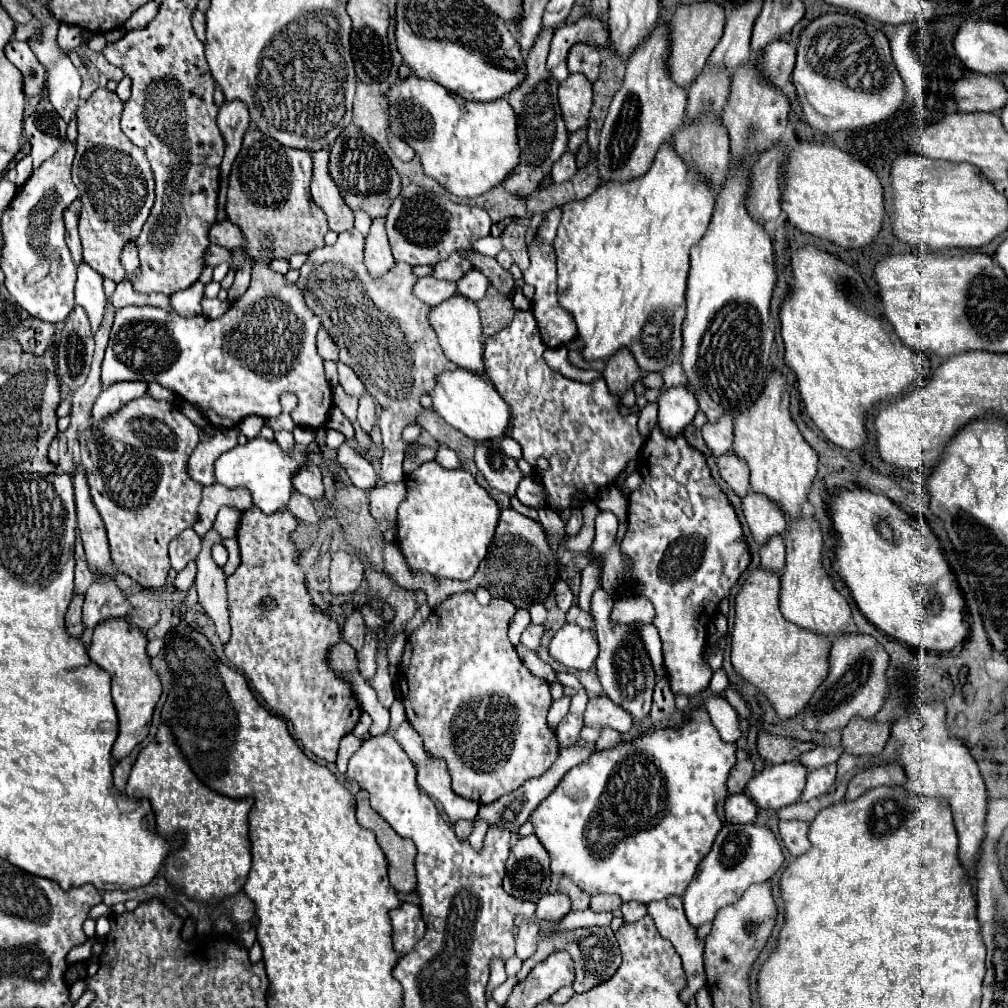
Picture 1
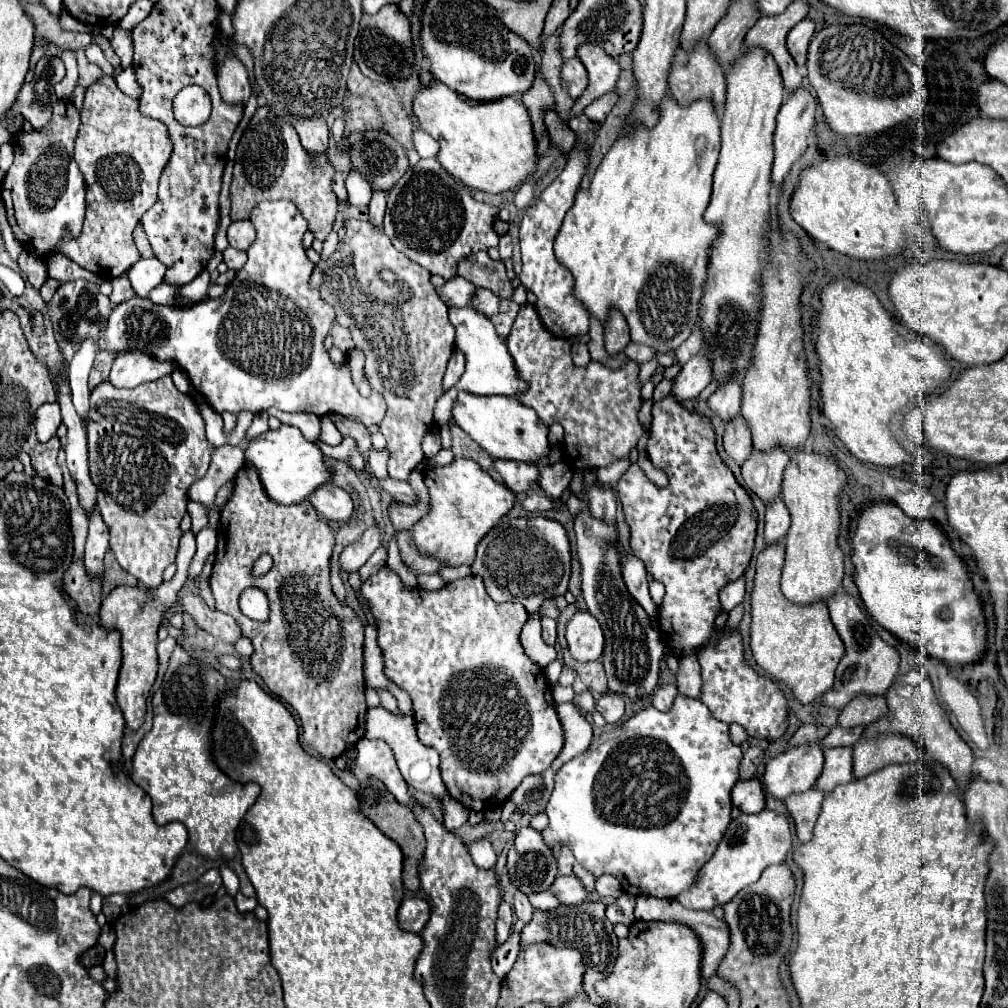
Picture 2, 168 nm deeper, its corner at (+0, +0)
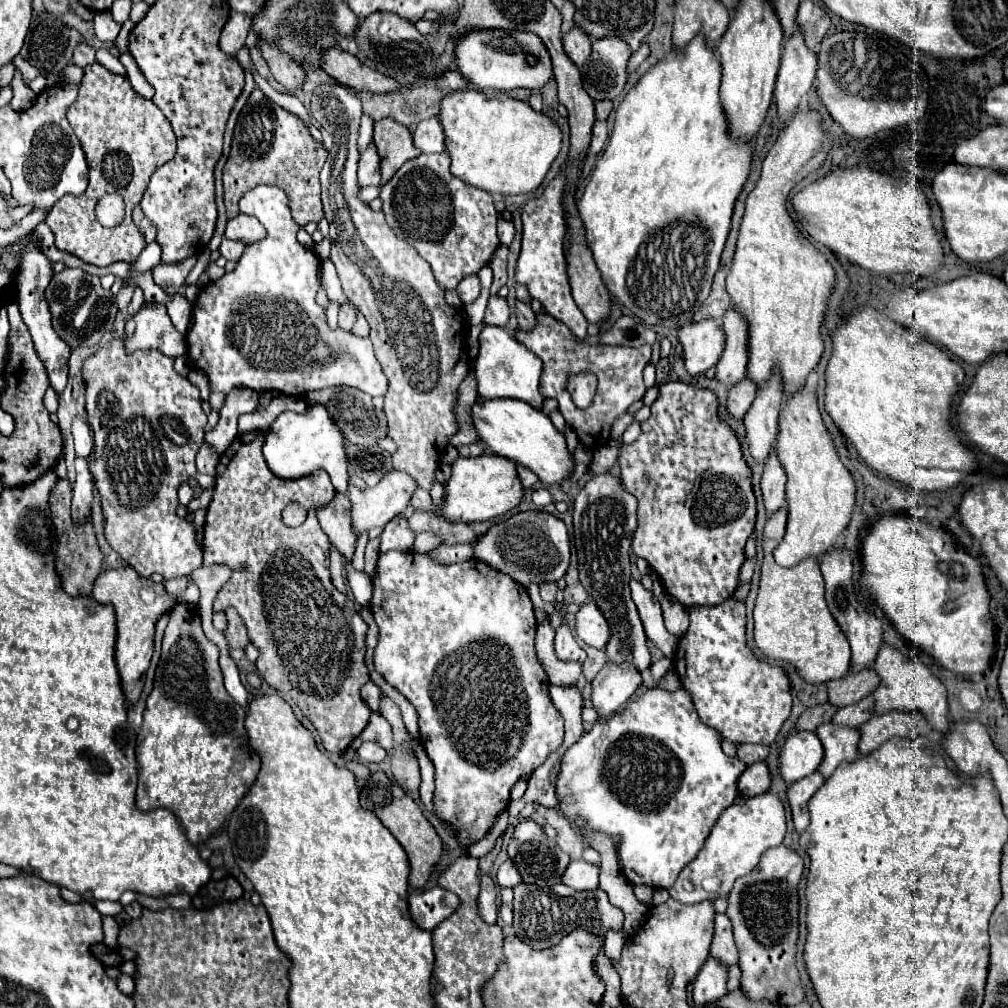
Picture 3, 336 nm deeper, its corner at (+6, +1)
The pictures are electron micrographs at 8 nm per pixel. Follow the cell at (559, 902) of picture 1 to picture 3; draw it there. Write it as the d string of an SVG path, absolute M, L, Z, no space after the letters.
M572 860L562 876L562 884L582 892L582 890L594 890L598 888L598 874L600 868L594 864L588 864L584 860Z

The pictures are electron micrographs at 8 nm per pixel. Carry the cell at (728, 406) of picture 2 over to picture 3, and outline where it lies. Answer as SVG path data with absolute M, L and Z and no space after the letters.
M728 308L722 318L722 328L726 342L724 352L716 362L716 380L732 388L746 374L746 326L742 326L742 318L734 316L734 308Z

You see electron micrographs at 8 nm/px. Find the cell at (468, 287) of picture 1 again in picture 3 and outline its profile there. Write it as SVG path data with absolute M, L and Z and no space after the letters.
M490 296L484 322L492 324L492 326L504 326L508 322L508 316L510 316L510 308L508 308L506 300L500 296Z

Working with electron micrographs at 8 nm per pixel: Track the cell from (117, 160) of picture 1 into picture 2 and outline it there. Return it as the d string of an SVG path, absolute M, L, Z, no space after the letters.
M102 75L96 83L92 83L92 87L86 89L84 107L80 113L82 119L76 137L74 159L80 165L80 171L86 181L86 203L88 203L86 219L80 231L82 235L73 238L66 233L53 254L66 255L72 261L76 261L80 267L110 281L114 277L124 275L124 271L128 271L132 263L136 263L141 258L132 239L132 231L140 223L142 215L156 203L158 179L172 155L172 141L168 139L168 127L164 127L164 123L160 123L158 119L148 119L146 115L140 115L138 101L126 97L118 89L114 77L108 75Z

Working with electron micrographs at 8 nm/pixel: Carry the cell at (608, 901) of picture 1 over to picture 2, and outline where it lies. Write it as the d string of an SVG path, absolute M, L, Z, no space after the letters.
M600 875L600 879L596 879L596 893L598 893L598 897L602 897L606 901L614 901L616 897L622 895L622 887L616 877Z

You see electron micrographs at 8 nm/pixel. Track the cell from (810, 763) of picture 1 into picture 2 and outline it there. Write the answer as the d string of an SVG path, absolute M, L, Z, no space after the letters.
M840 725L830 729L830 735L824 737L824 741L820 743L822 747L842 747L842 745L854 745L860 735L862 735L864 727L854 727L854 729L844 729Z

